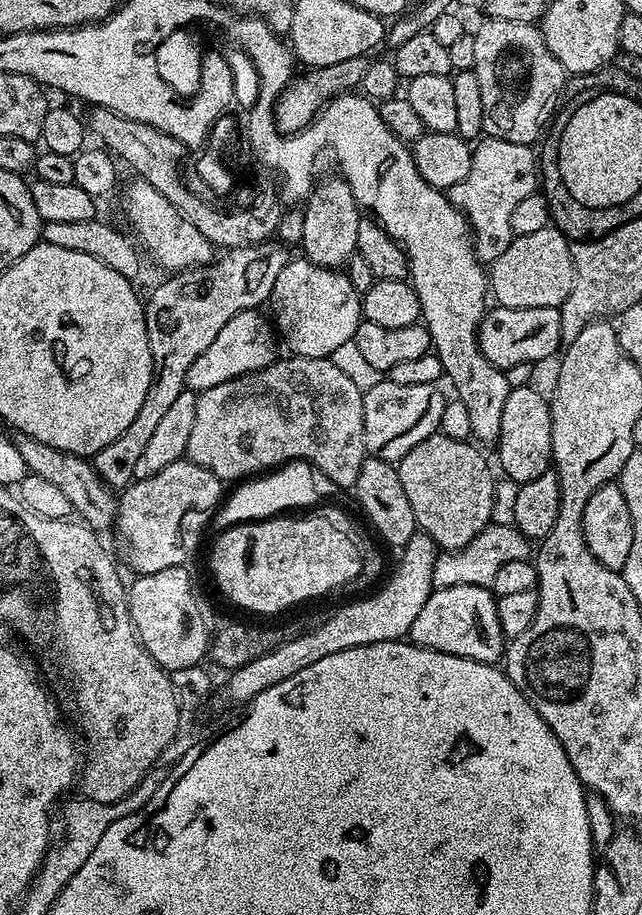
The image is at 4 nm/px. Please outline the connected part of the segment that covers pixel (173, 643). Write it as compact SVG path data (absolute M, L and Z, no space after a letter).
M181 566L170 570L158 570L145 576L137 575L136 581L127 585L128 613L133 626L136 627L136 634L144 643L145 650L154 658L154 662L158 662L158 666L169 674L174 670L199 664L209 655L210 629L204 625L204 616L196 605L196 592L192 589L188 570L187 567Z

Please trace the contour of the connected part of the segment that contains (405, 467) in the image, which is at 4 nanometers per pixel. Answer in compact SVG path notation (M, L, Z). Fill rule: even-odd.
M437 434L426 438L426 442L418 442L418 446L396 464L402 490L406 490L410 510L414 510L416 527L435 542L437 549L464 548L493 519L496 484L492 481L488 460L479 450L468 440Z

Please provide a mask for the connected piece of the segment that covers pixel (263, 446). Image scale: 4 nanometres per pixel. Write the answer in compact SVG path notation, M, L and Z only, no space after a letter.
M293 354L288 358L277 358L257 372L248 372L199 393L194 410L194 426L190 426L187 459L210 470L222 482L240 482L289 461L305 460L330 478L330 482L340 490L355 489L358 470L366 455L362 430L362 389L354 386L354 382L350 382L350 378L346 378L346 374L342 374L342 370L338 370L330 358Z

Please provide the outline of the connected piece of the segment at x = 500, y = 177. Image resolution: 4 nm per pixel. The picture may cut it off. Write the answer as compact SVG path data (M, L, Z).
M481 139L472 148L470 174L466 174L462 182L454 182L454 186L446 189L448 201L468 220L476 246L476 257L481 262L497 260L502 250L510 246L514 238L510 226L514 206L518 206L522 198L538 188L538 156L529 145L487 139Z

